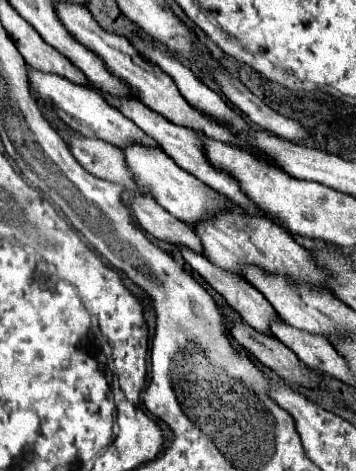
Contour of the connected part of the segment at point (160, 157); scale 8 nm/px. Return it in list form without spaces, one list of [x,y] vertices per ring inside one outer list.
[[[128,144],[122,148],[128,172],[132,174],[134,184],[150,194],[162,208],[172,212],[178,220],[186,224],[196,224],[202,218],[208,218],[212,212],[218,212],[228,206],[228,198],[218,194],[216,190],[208,188],[206,184],[200,184],[196,176],[184,172],[160,146],[144,146],[144,144]]]

